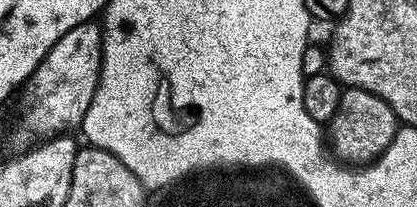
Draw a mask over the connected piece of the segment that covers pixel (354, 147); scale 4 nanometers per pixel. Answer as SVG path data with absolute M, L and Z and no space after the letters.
M344 87L340 92L338 113L334 113L326 135L336 159L348 165L367 165L379 159L380 154L394 141L397 130L396 114L390 104L382 101L382 97L366 89Z

